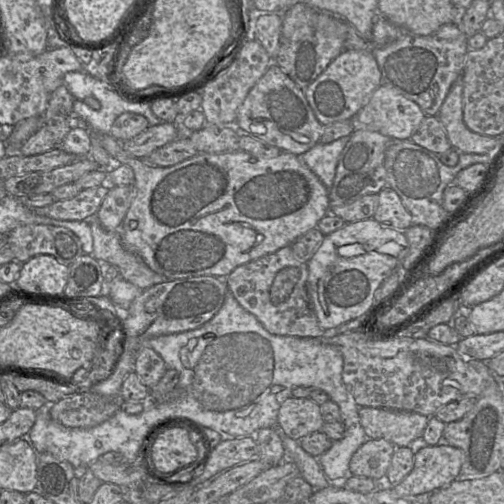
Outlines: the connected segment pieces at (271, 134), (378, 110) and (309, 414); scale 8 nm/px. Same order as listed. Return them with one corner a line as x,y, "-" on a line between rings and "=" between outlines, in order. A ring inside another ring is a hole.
274,62
238,108
236,122
243,133
295,155
303,155
314,147
324,132
324,125
316,118
304,90
=
381,84
353,118
358,128
376,131
393,139
410,139
425,117
420,106
395,89
=
311,398
286,399
278,412
278,425
285,434
295,440
321,431
324,424
320,405

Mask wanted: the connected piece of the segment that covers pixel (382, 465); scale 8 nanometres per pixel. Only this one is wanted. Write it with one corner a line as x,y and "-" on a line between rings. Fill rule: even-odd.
368,439
353,454
349,475
370,477
384,483
396,446
385,439

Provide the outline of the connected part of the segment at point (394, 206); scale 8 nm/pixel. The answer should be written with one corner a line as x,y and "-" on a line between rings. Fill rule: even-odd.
385,186
378,193
378,197
373,219
382,224
389,224
405,234
405,230
412,225
412,217
398,194
389,186

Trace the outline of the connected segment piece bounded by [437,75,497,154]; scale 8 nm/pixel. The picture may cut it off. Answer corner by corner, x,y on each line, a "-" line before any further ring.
461,75
451,86
437,117
444,126
452,148
457,151
485,154
497,145
497,137
480,135
465,125

